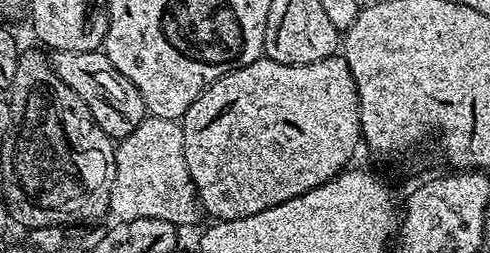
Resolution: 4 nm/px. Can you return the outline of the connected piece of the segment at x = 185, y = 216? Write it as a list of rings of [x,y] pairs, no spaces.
[[[147,115],[117,145],[116,178],[110,191],[109,215],[121,222],[132,218],[164,218],[176,226],[194,224],[200,217],[198,190],[184,158],[184,134],[177,120]]]

